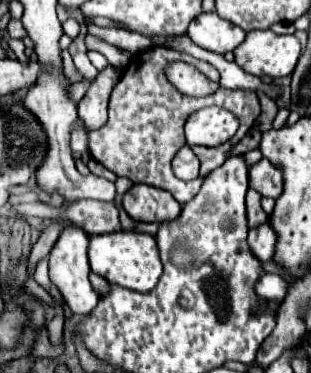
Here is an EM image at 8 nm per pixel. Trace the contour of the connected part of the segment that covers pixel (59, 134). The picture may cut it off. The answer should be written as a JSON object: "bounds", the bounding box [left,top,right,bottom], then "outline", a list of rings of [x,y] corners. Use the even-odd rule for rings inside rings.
{"bounds":[23,70,115,204],"outline":[[[55,70],[53,74],[43,74],[37,80],[37,84],[27,90],[23,104],[33,116],[37,116],[37,120],[41,120],[41,126],[47,132],[47,156],[35,172],[37,186],[51,196],[59,194],[63,198],[63,202],[69,202],[69,204],[83,200],[83,198],[113,202],[113,198],[115,198],[113,182],[109,182],[101,176],[93,176],[93,174],[81,176],[75,168],[75,160],[73,160],[71,148],[69,148],[69,134],[71,134],[73,122],[77,120],[77,104],[73,100],[69,100],[65,94],[65,74],[59,70]]]}

